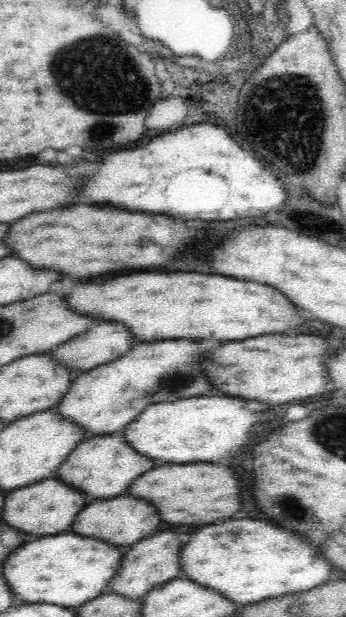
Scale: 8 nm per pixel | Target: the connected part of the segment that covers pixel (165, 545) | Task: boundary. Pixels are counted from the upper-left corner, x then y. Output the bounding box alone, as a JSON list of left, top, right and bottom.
[106,531,185,600]

